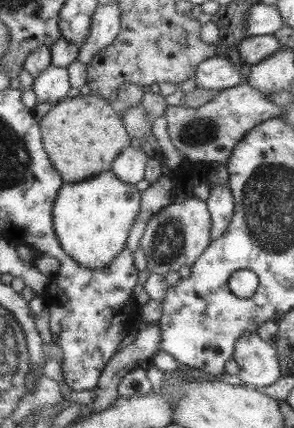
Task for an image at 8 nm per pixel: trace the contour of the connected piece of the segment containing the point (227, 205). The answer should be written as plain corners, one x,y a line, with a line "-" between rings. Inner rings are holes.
217,185
211,188
207,202
213,220
211,229
211,241
213,241
227,232
235,215
236,203
228,185

